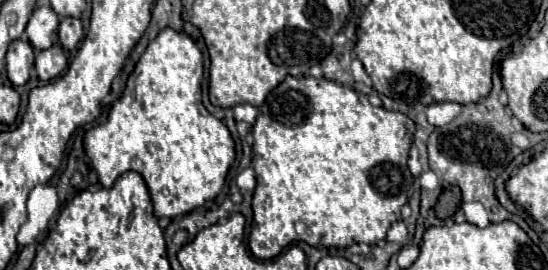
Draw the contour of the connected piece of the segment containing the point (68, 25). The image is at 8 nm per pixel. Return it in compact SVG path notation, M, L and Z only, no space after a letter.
M64 17L64 19L60 21L58 41L60 41L60 45L62 45L66 51L74 49L74 47L80 43L82 35L84 35L84 29L82 29L82 21L80 21L78 17Z

